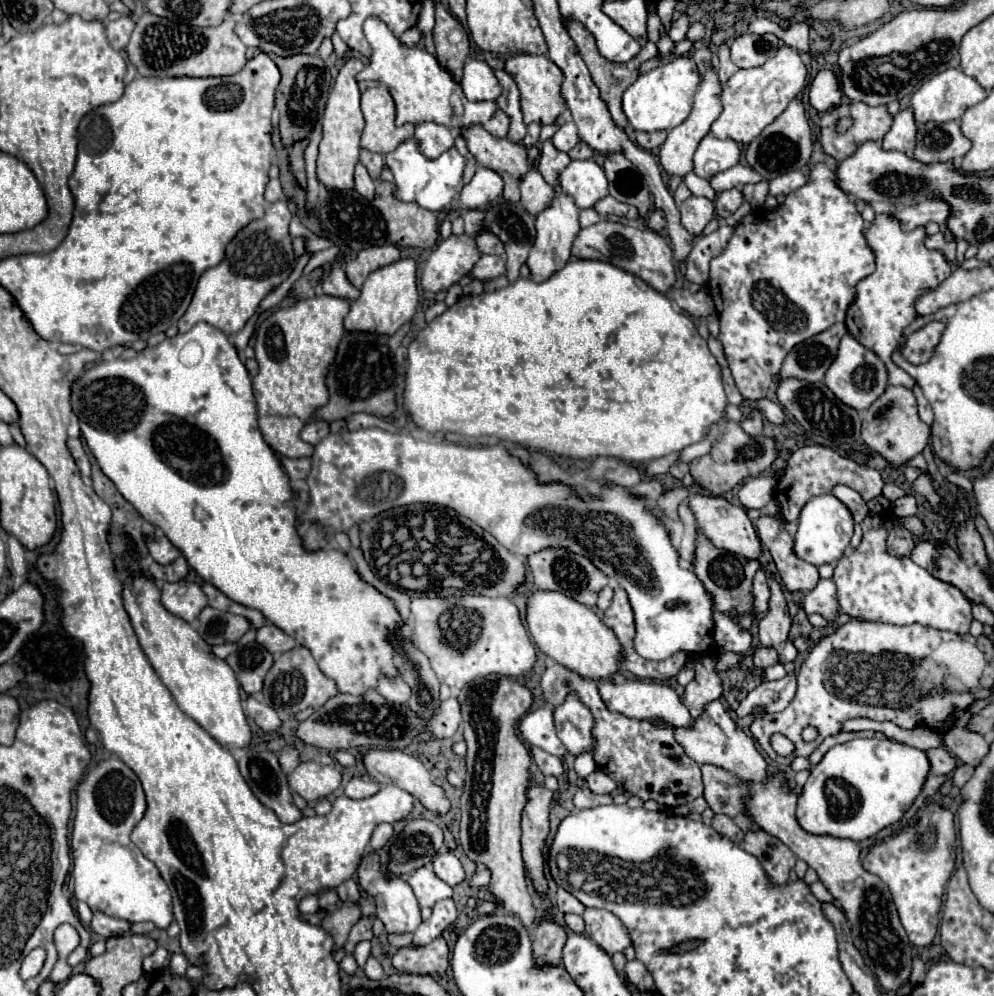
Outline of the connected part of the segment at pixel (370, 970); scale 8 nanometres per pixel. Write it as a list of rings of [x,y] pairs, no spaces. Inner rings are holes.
[[[370,956],[368,962],[366,962],[366,966],[364,966],[364,974],[366,974],[370,980],[380,980],[380,978],[384,976],[382,964],[380,964],[374,956]]]

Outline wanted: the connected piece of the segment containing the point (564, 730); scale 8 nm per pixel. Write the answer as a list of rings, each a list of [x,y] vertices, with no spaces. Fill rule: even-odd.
[[[568,696],[568,700],[554,710],[554,722],[558,738],[564,742],[566,750],[572,756],[582,752],[594,752],[596,740],[592,736],[594,716],[576,696]]]

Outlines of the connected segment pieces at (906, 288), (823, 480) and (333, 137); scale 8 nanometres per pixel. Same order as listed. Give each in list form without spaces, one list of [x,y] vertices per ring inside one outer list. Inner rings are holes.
[[[892,210],[888,212],[876,212],[874,220],[866,224],[864,228],[864,238],[866,238],[866,244],[868,248],[874,252],[876,256],[876,270],[862,278],[858,284],[856,284],[856,296],[854,296],[854,302],[850,304],[848,312],[846,312],[846,328],[848,332],[862,344],[866,346],[868,350],[872,350],[878,358],[882,358],[882,362],[886,364],[888,368],[888,384],[892,386],[904,386],[904,388],[912,388],[914,386],[914,380],[912,376],[908,376],[902,368],[896,368],[896,364],[892,364],[892,352],[896,348],[900,348],[904,344],[904,328],[916,318],[916,310],[914,310],[914,300],[924,294],[926,290],[932,290],[936,288],[942,280],[946,280],[950,276],[950,264],[946,260],[946,256],[940,252],[940,250],[928,250],[924,246],[924,240],[926,240],[926,230],[924,228],[914,228],[912,232],[902,232],[900,228],[900,222],[898,218],[894,216]]]
[[[816,444],[816,446],[804,446],[804,448],[796,450],[788,460],[788,468],[786,468],[784,476],[780,478],[778,490],[776,490],[776,498],[780,502],[784,520],[788,520],[788,522],[798,520],[802,506],[812,496],[828,494],[836,484],[846,484],[846,486],[854,488],[866,502],[880,496],[882,488],[884,488],[884,480],[882,480],[878,470],[864,466],[864,464],[858,464],[850,458],[844,458],[844,456],[836,454],[832,448]]]
[[[350,58],[340,68],[340,74],[330,92],[324,120],[322,120],[322,140],[318,148],[318,180],[326,188],[354,188],[354,166],[360,152],[360,134],[364,130],[364,116],[360,110],[360,90],[356,82],[356,72],[364,64],[356,58]]]

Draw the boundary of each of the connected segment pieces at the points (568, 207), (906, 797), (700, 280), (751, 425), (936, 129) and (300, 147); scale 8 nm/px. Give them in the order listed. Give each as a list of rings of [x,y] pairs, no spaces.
[[[556,186],[550,206],[536,216],[536,240],[528,256],[528,266],[534,280],[546,280],[548,276],[552,276],[552,272],[558,272],[570,260],[570,248],[576,238],[576,232],[580,230],[578,212],[580,210],[574,204],[574,198],[566,194],[560,186]]]
[[[854,738],[830,748],[812,768],[796,806],[798,824],[812,834],[866,840],[898,822],[920,794],[930,770],[922,750],[878,738]]]
[[[720,226],[716,232],[696,240],[692,252],[686,258],[686,280],[704,286],[708,282],[708,264],[716,258],[728,244],[732,236],[732,226]]]
[[[752,410],[744,420],[742,420],[742,430],[748,436],[760,436],[762,434],[762,414],[758,410]]]
[[[928,122],[918,128],[914,158],[924,164],[948,162],[962,158],[970,148],[972,144],[960,132],[958,122]]]
[[[304,140],[304,144],[296,144],[296,152],[292,152],[290,156],[290,166],[294,172],[294,178],[298,180],[298,184],[302,188],[306,188],[306,172],[304,172],[304,148],[308,146],[308,140]]]

